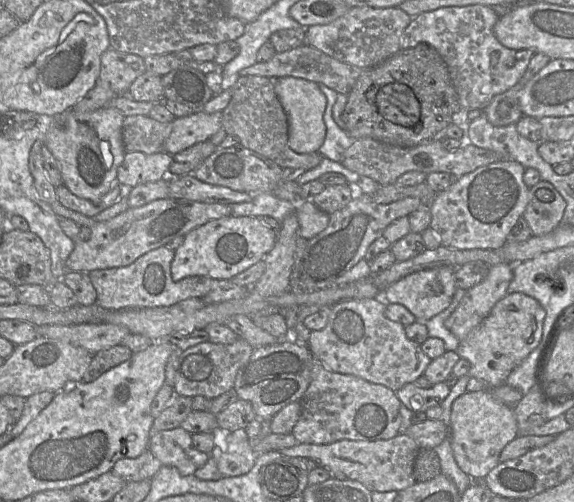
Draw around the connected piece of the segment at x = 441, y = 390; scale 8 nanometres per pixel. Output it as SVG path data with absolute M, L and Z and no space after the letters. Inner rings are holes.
M451 374L447 382L433 384L427 389L417 386L415 382L407 383L396 391L396 395L413 412L425 413L430 407L440 406L457 381L458 377Z

